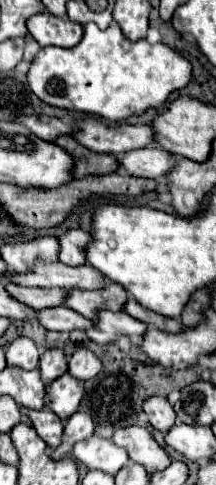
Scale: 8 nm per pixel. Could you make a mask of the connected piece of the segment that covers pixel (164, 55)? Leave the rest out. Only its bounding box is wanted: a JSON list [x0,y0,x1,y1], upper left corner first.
[27,21,191,123]

